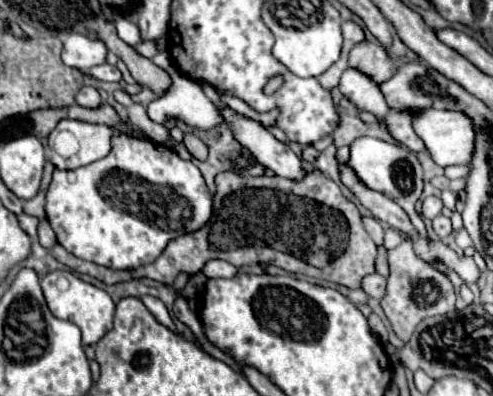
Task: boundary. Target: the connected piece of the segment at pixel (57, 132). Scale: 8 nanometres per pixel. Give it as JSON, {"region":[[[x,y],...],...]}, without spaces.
{"region":[[[60,120],[48,136],[50,160],[60,170],[86,166],[110,152],[110,138],[116,128],[80,120]]]}

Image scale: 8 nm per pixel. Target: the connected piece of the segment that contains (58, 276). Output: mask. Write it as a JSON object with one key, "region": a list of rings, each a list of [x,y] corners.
{"region":[[[68,270],[48,272],[40,280],[40,286],[42,286],[42,292],[44,292],[44,298],[46,298],[46,304],[48,304],[50,312],[60,320],[74,322],[82,330],[82,344],[84,346],[96,344],[112,328],[114,302],[102,288],[96,288],[96,286],[80,280],[78,276],[74,276]]]}

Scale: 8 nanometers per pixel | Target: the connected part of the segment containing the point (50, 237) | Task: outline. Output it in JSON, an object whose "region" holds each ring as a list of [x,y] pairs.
{"region":[[[40,220],[38,222],[38,240],[44,248],[52,248],[56,244],[56,236],[54,236],[54,230],[50,228],[50,224],[46,220]]]}

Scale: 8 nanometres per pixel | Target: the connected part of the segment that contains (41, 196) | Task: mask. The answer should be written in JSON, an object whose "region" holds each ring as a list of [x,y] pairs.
{"region":[[[48,162],[46,168],[44,168],[44,178],[42,178],[42,186],[40,186],[40,192],[26,200],[24,202],[24,212],[30,214],[30,216],[36,216],[36,218],[46,218],[46,212],[44,212],[44,204],[46,204],[46,190],[48,190],[48,184],[50,184],[50,174],[52,174],[54,166]]]}

